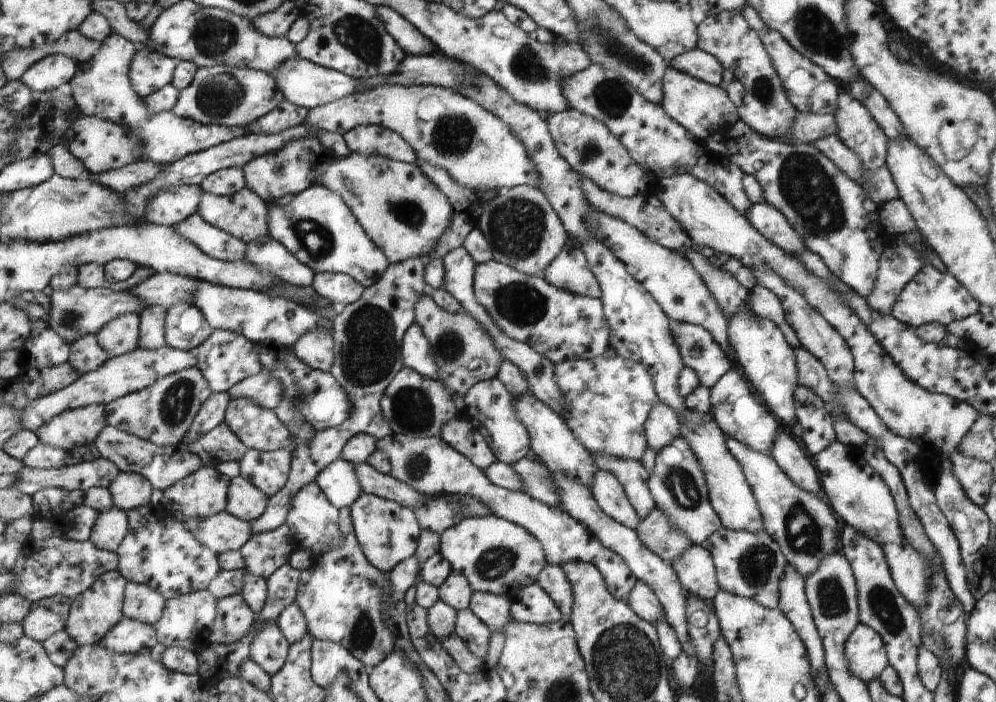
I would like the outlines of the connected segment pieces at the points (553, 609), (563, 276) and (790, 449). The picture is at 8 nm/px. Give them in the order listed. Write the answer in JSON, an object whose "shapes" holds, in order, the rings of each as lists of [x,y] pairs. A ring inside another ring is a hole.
{"shapes":[[[[536,582],[525,586],[512,600],[512,620],[539,625],[560,621],[562,614],[557,603]]],[[[572,237],[541,276],[562,290],[595,299],[601,296],[601,285],[590,270],[581,244]]],[[[780,428],[771,448],[771,455],[777,465],[793,479],[795,485],[797,484],[802,490],[816,495],[825,503],[829,503],[823,486],[820,486],[820,482],[818,482],[815,466],[812,466],[812,462],[802,452],[802,448],[798,446],[798,442],[794,440],[792,434],[781,432]]]]}

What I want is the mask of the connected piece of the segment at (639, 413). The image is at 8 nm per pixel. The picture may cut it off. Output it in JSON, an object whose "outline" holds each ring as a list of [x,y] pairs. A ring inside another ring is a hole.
{"outline":[[[604,355],[591,359],[562,361],[553,366],[554,380],[558,385],[563,413],[560,416],[568,424],[576,438],[591,453],[604,453],[618,458],[641,460],[648,448],[645,434],[645,422],[652,408],[660,400],[650,370],[642,363],[631,361],[616,355]]]}

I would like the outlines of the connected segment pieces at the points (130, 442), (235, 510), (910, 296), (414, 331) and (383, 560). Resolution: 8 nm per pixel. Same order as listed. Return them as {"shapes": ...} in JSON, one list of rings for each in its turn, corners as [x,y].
{"shapes":[[[[108,424],[100,431],[92,445],[98,448],[103,459],[112,461],[120,473],[141,474],[148,479],[153,488],[160,490],[171,487],[175,482],[204,466],[200,457],[189,451],[184,442],[170,446],[155,445]]],[[[238,475],[229,482],[229,497],[225,511],[252,523],[266,510],[268,501],[269,497],[261,490]]],[[[924,262],[921,271],[898,295],[891,315],[912,328],[933,322],[946,326],[950,321],[976,314],[979,306],[980,303],[950,273],[942,273],[932,263]]],[[[420,324],[413,325],[406,332],[401,346],[404,366],[426,375],[426,378],[440,378],[440,365],[434,360],[432,346]]],[[[362,492],[354,505],[350,506],[350,510],[357,541],[361,544],[363,554],[378,570],[390,574],[399,563],[416,553],[421,530],[410,507],[403,507],[401,503]]]]}

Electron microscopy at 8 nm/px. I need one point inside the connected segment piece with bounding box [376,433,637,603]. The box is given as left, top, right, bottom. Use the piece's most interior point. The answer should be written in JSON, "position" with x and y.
{"position":[428,464]}

